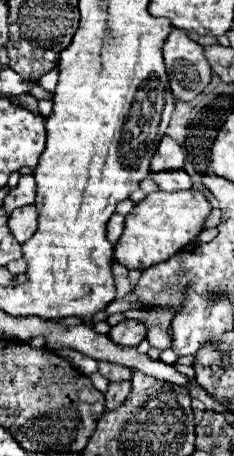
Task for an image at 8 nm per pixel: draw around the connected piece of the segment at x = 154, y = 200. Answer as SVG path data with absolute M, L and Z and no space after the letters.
M178 190L178 192L152 192L142 202L138 202L132 212L126 216L124 232L114 246L114 258L124 264L128 270L146 270L162 260L168 260L180 252L186 244L196 240L212 206L204 196L204 190Z

